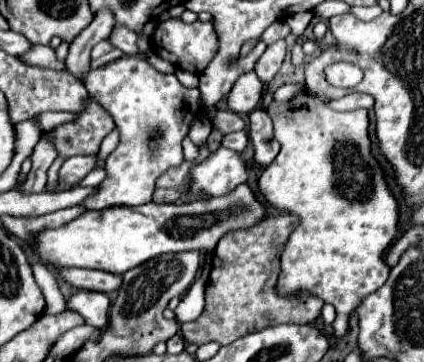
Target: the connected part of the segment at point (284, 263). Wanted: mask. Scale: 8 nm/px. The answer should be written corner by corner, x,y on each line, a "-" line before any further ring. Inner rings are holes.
305,89
287,103
271,101
267,111
273,119
275,139
279,141
281,151
275,161
263,169
259,177
259,189
273,207
301,217
301,225
291,233
281,257
277,293
287,297
299,291
307,291
323,299
323,303
331,303
337,311
333,335
343,337
347,333
351,311
361,303
363,297
377,291
387,281
389,267
383,261
383,253
399,235
397,201
393,199
383,179
379,163
371,155
367,111
333,111
327,107
327,101
307,95

